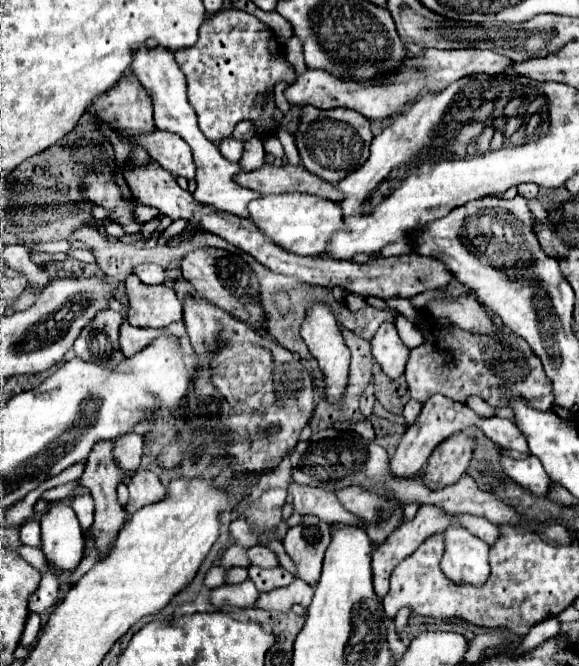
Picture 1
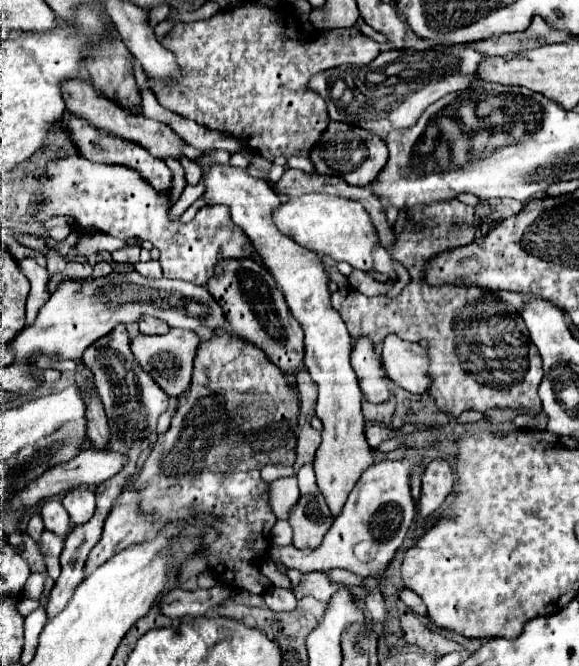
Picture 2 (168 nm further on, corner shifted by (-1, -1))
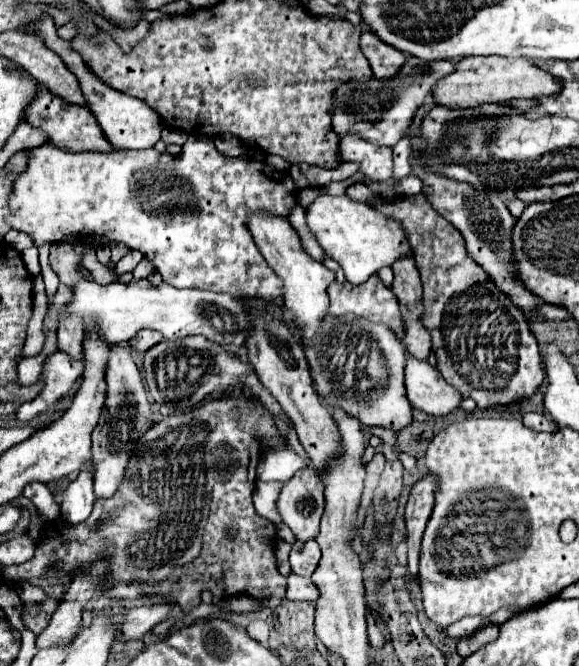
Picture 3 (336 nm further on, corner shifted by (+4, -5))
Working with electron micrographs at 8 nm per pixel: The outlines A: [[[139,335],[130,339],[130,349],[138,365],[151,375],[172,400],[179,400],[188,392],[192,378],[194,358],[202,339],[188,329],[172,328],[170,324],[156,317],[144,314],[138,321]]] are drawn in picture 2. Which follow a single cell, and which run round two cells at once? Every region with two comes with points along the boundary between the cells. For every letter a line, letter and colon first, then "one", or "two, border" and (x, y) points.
A: two, border (171, 327), (162, 334), (141, 333)

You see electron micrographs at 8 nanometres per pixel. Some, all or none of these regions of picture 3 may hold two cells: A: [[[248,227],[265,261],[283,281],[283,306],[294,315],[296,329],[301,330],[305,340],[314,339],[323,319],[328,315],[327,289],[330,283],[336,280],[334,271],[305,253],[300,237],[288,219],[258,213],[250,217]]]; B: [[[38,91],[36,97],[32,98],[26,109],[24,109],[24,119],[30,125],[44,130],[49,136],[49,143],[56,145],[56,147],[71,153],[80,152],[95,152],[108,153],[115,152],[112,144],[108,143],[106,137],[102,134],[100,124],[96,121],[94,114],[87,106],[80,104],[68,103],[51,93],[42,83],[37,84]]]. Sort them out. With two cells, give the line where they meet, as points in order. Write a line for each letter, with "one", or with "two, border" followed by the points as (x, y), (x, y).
A: one
B: one

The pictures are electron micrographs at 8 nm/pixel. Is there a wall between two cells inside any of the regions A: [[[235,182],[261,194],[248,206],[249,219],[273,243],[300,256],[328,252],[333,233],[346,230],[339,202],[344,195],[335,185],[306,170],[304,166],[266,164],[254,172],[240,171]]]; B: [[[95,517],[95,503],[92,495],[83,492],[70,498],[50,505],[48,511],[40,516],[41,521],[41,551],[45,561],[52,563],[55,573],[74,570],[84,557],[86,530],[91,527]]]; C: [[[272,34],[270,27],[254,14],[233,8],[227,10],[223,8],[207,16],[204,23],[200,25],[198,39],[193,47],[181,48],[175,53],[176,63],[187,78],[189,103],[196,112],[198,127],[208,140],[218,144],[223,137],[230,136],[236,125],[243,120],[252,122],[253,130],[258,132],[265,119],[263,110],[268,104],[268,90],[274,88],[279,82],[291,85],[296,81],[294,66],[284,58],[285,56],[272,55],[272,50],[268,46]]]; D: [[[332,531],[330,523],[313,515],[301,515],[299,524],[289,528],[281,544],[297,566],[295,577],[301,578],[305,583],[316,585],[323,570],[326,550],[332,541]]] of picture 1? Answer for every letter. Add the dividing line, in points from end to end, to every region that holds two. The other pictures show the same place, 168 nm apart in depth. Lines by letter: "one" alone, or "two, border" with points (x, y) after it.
A: two, border (261, 195), (267, 193), (305, 192), (332, 199), (338, 203)
B: two, border (69, 502), (68, 504), (77, 520), (85, 530)
C: one
D: one

